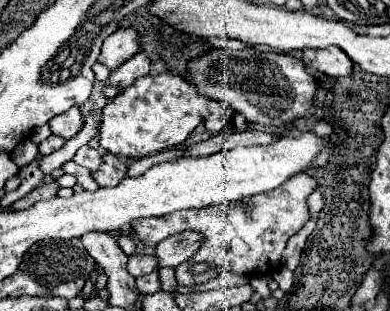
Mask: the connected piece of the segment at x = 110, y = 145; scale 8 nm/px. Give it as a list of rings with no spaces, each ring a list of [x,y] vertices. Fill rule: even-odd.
[[[164,72],[158,76],[144,76],[136,80],[132,86],[124,88],[102,110],[100,146],[116,156],[128,158],[158,154],[162,150],[182,144],[190,136],[190,132],[201,123],[208,132],[218,134],[218,131],[224,130],[226,124],[231,122],[226,118],[226,114],[230,112],[222,102],[198,94],[188,80],[182,80],[176,74]],[[204,108],[208,110],[206,116]]]

